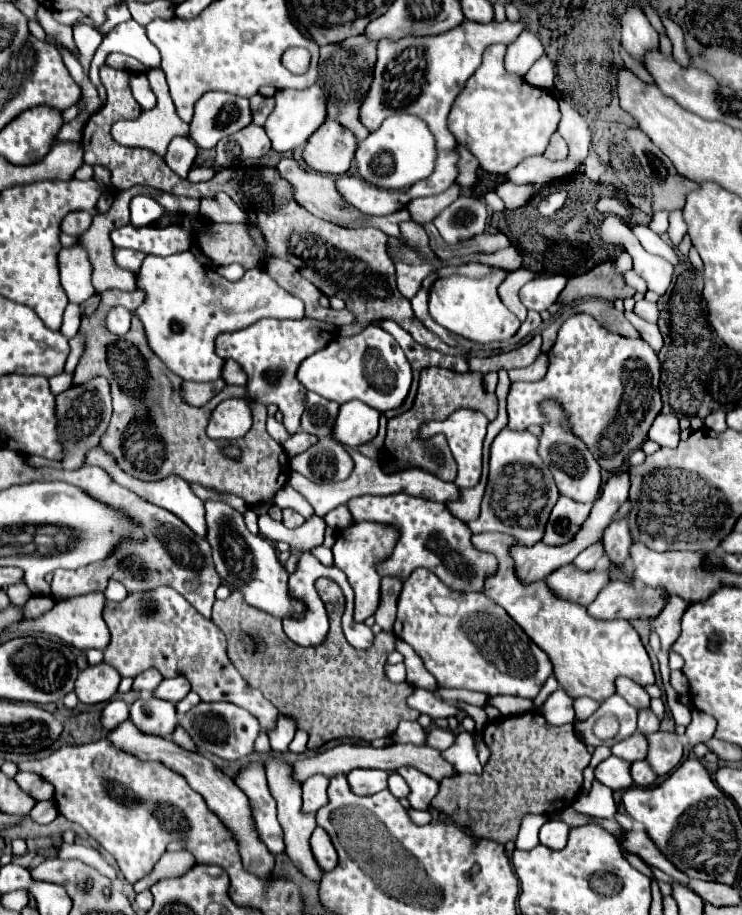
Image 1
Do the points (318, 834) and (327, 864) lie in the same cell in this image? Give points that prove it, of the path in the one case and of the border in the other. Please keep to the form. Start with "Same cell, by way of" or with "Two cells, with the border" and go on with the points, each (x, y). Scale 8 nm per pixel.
Same cell, by way of (324, 863)

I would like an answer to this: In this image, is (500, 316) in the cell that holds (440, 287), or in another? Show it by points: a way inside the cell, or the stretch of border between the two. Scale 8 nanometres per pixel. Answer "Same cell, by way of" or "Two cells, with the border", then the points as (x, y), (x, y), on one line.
Same cell, by way of (457, 287)

